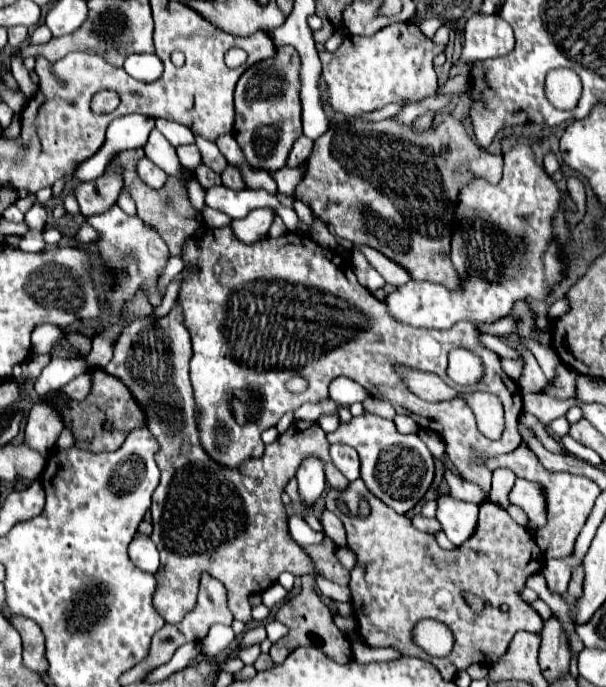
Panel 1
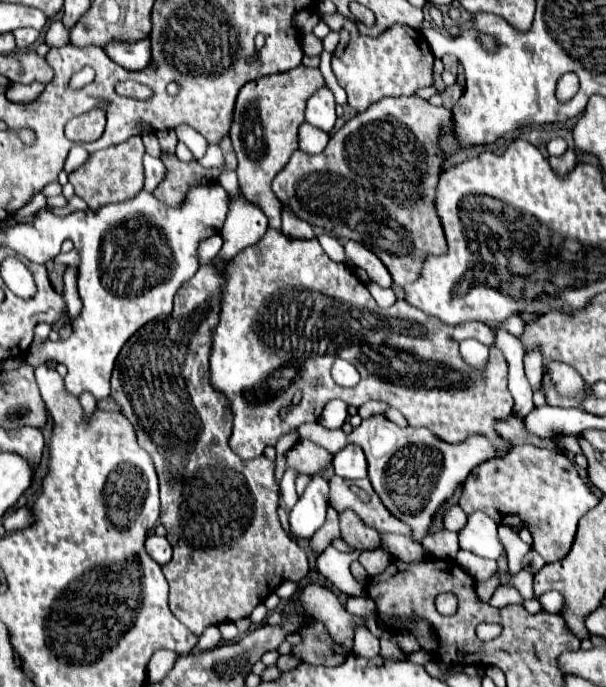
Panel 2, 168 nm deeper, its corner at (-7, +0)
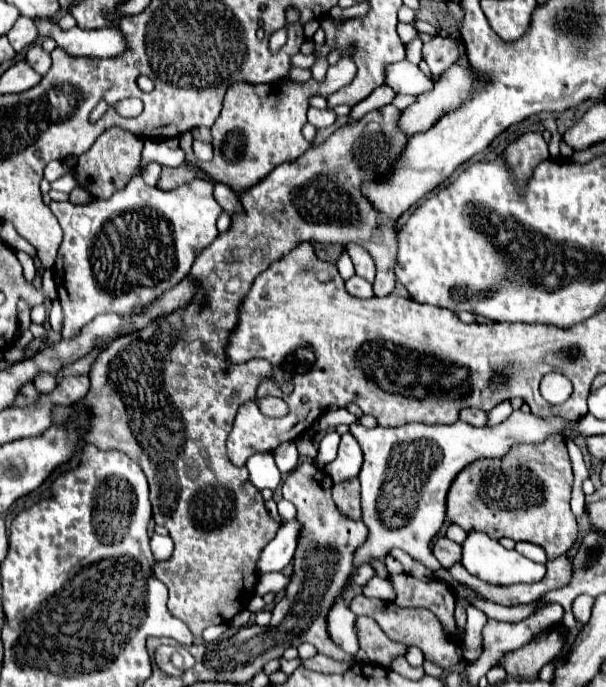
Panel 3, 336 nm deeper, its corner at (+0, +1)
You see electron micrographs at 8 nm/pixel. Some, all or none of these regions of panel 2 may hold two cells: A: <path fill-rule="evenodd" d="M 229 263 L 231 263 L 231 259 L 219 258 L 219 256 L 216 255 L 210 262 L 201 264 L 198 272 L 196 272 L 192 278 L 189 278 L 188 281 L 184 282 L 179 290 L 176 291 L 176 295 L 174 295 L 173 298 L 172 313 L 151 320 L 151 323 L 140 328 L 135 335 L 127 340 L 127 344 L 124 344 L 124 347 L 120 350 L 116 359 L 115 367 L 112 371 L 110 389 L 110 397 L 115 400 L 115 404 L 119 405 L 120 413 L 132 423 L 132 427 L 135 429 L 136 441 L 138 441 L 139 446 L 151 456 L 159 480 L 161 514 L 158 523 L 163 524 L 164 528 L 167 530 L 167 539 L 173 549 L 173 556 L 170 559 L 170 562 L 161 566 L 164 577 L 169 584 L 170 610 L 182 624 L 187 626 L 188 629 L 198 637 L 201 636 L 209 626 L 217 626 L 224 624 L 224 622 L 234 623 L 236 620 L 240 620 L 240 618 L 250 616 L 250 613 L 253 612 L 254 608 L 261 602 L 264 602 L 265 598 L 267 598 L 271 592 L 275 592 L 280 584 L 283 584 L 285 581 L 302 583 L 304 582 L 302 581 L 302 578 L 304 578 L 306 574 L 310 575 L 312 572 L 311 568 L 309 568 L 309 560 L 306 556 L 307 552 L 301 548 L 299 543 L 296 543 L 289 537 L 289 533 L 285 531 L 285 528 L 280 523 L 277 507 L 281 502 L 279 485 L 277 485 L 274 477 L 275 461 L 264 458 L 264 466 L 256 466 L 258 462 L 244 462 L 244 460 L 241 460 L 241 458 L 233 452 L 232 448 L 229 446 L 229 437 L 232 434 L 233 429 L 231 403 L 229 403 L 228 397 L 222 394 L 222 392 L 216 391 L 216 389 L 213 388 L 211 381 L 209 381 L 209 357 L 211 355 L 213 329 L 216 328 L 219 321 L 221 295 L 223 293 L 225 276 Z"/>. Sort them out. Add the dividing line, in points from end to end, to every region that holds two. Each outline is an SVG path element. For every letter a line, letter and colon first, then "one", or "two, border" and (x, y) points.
A: one

